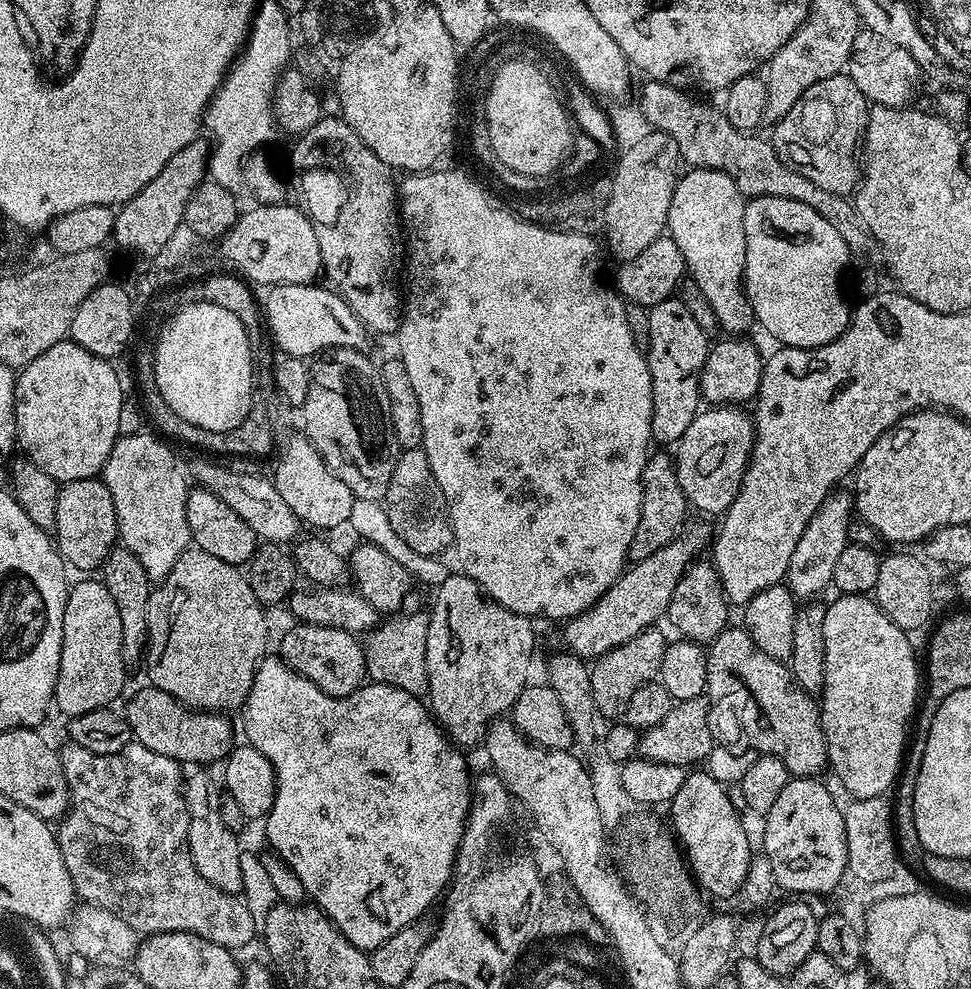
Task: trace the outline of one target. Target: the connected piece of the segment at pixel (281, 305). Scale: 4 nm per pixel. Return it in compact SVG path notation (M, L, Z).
M277 284L267 289L268 301L265 304L263 301L262 308L266 313L266 328L272 331L279 351L312 358L333 347L335 340L332 339L340 332L336 304L331 294L320 287L316 284Z

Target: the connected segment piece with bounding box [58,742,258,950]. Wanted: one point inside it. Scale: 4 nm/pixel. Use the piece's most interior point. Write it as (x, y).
(126, 844)

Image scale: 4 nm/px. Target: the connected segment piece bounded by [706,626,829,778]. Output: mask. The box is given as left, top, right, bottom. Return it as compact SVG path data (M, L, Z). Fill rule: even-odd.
M729 626L717 634L707 645L706 670L708 671L707 693L722 700L732 700L740 705L743 712L740 722L745 736L757 753L778 758L793 777L819 777L823 768L829 767L828 747L824 741L824 731L820 725L820 709L817 701L805 692L792 678L789 665L779 660L771 660L765 652L757 652L755 644L743 627Z

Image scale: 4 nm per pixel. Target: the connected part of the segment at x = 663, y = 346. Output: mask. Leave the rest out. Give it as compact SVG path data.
M679 298L658 302L654 307L647 309L647 313L646 359L652 379L652 440L660 443L657 444L660 446L672 446L682 438L682 434L686 434L686 426L690 426L690 422L698 415L696 400L698 401L700 387L700 369L703 368L710 351L710 336L702 330L702 326L698 326L698 322L694 322L694 314L690 314L690 310L682 306Z

